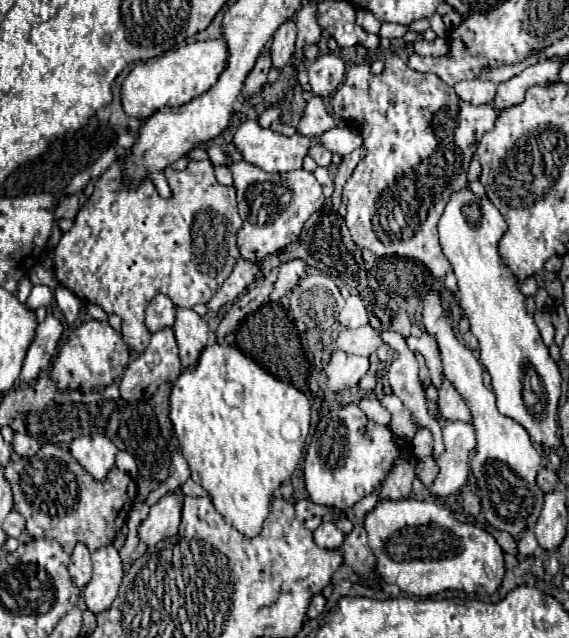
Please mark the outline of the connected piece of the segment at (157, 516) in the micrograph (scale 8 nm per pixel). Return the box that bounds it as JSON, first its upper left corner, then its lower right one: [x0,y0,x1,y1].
[139,494,181,544]

